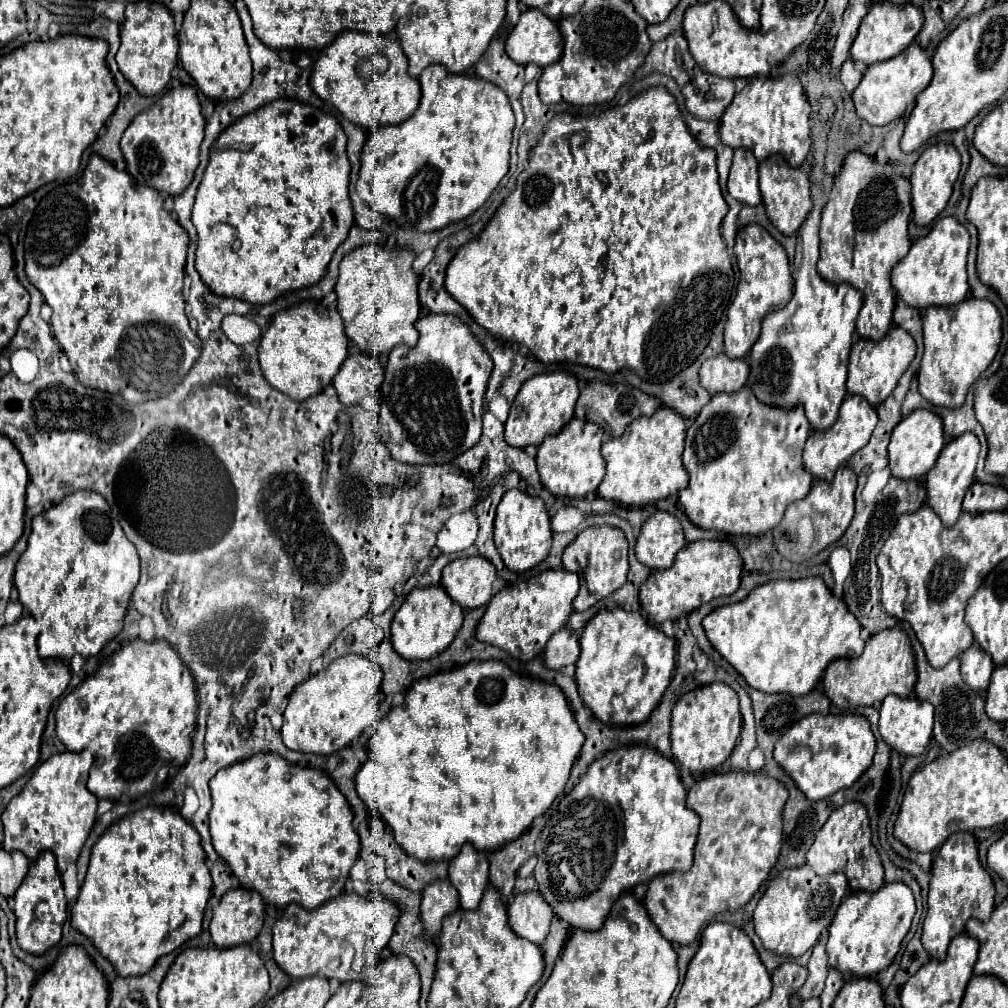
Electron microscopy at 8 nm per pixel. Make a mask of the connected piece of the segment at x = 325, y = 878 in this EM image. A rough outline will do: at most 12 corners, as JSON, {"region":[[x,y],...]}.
{"region":[[255,754],[211,782],[215,852],[267,904],[343,892],[331,776]]}

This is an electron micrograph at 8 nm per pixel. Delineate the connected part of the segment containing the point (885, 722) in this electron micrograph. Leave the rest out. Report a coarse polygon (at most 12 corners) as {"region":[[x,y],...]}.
{"region":[[887,696],[879,710],[883,740],[919,756],[933,732],[933,708]]}

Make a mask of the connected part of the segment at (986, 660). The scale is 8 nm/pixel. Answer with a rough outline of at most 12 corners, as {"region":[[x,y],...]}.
{"region":[[979,646],[961,656],[961,676],[985,692],[995,664]]}

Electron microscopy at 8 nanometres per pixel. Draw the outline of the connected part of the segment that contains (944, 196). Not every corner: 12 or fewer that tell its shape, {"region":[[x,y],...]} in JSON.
{"region":[[953,144],[927,148],[911,172],[913,220],[935,220],[961,168]]}

